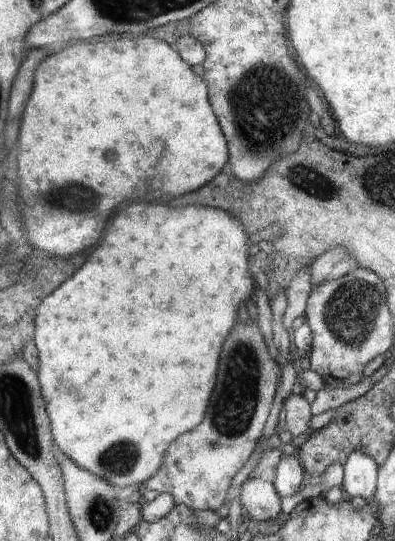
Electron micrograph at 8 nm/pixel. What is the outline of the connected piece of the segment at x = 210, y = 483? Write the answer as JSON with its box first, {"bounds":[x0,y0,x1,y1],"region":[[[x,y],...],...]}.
{"bounds":[144,319,280,511],"region":[[[248,319],[246,323],[237,323],[234,331],[228,335],[228,341],[224,343],[224,353],[220,357],[220,369],[218,372],[215,392],[211,397],[204,421],[200,427],[182,435],[168,447],[164,465],[158,469],[145,484],[144,488],[161,493],[170,493],[177,505],[186,505],[190,509],[210,509],[218,511],[227,503],[227,498],[233,494],[232,481],[240,473],[240,469],[250,461],[258,439],[264,433],[266,421],[271,417],[271,411],[280,385],[280,365],[272,356],[271,345],[266,345],[266,339],[260,331],[258,320]]]}

